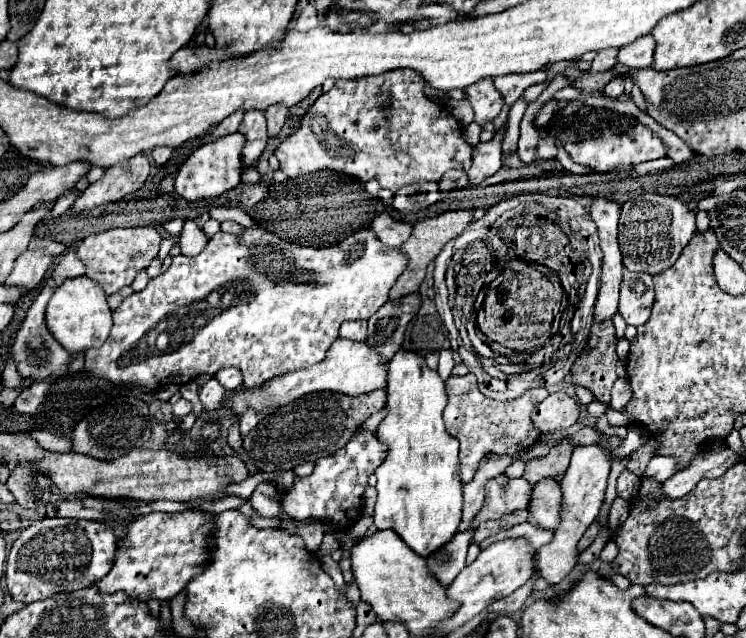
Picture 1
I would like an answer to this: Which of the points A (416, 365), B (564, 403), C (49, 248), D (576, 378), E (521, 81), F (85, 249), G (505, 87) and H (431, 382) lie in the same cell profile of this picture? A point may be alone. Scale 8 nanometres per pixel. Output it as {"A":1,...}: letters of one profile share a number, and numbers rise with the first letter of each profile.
{"A":1,"B":2,"C":3,"D":4,"E":5,"F":6,"G":5,"H":1}

